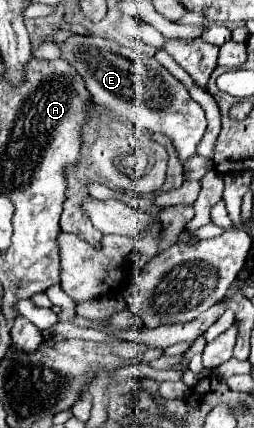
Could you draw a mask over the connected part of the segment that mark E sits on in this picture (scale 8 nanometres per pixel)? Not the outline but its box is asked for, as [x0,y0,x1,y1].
[62,35,206,163]

